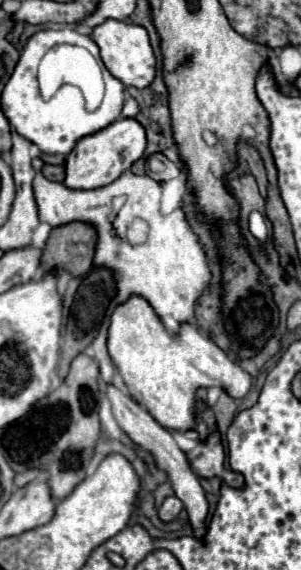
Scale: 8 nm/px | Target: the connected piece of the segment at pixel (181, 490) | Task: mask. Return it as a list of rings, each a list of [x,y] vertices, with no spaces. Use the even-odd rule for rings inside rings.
[[[107,383],[107,385],[105,385],[105,397],[107,397],[107,401],[111,403],[111,411],[113,411],[115,421],[119,423],[119,427],[129,435],[129,439],[131,439],[135,445],[139,445],[141,449],[145,449],[147,453],[151,453],[153,463],[155,463],[157,469],[161,469],[161,471],[167,473],[167,479],[169,479],[169,483],[171,483],[175,495],[177,495],[177,497],[181,499],[181,503],[185,505],[185,511],[187,511],[187,515],[189,515],[189,523],[191,523],[191,527],[193,527],[193,535],[203,541],[205,535],[207,535],[205,519],[207,519],[207,509],[209,509],[207,499],[205,499],[205,491],[203,491],[199,479],[195,477],[195,473],[191,471],[191,467],[189,467],[189,463],[187,463],[187,459],[185,459],[185,453],[183,453],[183,451],[179,449],[179,445],[175,443],[171,431],[167,431],[165,427],[161,427],[161,425],[149,415],[149,411],[147,411],[145,407],[133,403],[133,399],[129,399],[129,395],[125,395],[125,393],[123,393],[121,389],[117,389],[113,383]]]

